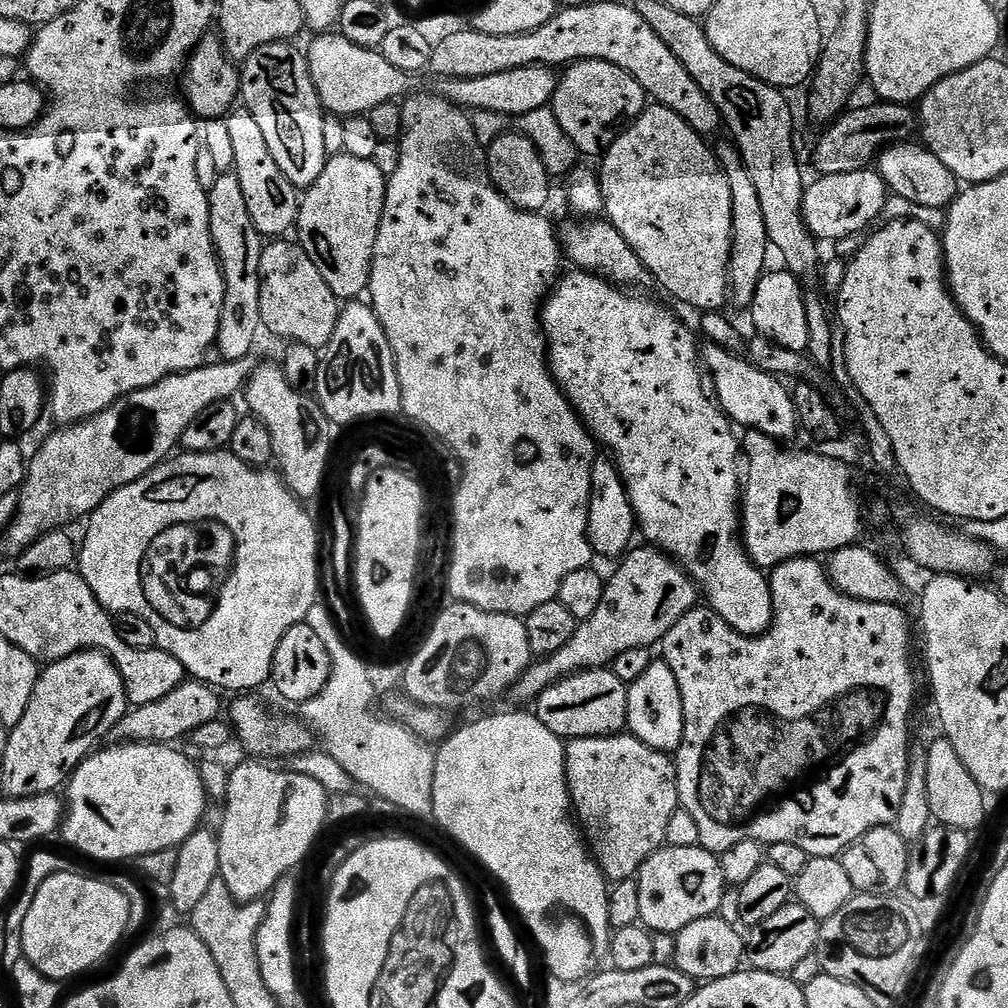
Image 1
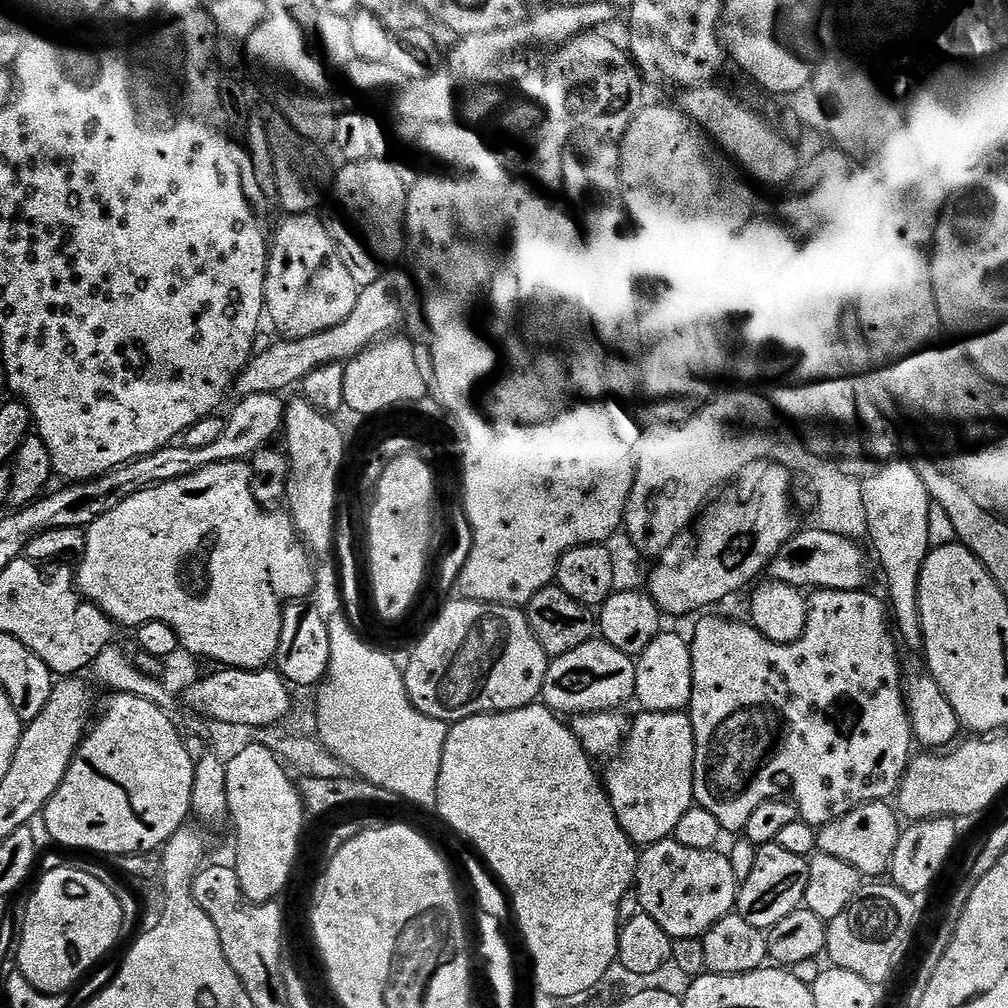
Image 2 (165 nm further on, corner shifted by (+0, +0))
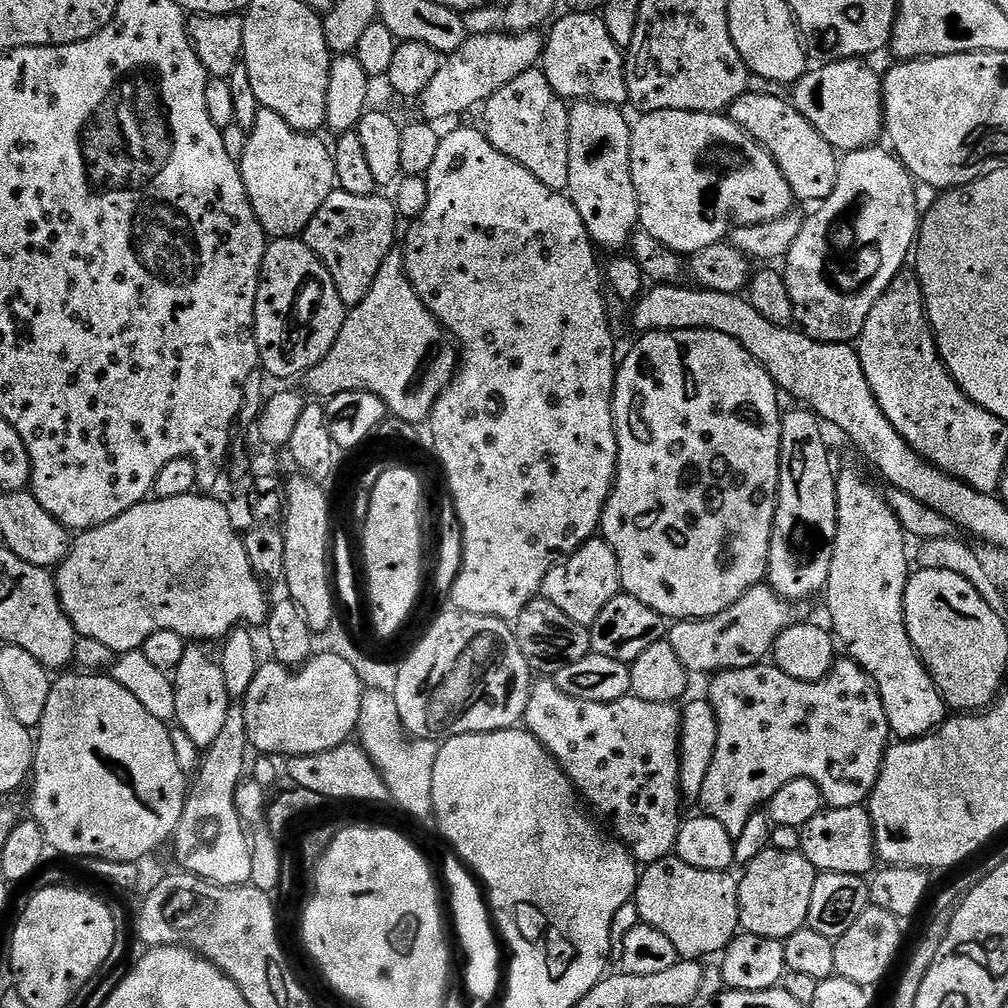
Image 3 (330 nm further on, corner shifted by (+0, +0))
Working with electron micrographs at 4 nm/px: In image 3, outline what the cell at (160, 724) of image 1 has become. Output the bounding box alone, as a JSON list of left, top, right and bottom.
[242,653,366,758]

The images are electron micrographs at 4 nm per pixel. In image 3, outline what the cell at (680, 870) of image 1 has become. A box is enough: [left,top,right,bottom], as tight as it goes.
[634,856,740,961]

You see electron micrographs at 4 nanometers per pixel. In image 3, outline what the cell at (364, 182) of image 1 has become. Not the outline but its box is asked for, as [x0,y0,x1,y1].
[302,190,398,306]

